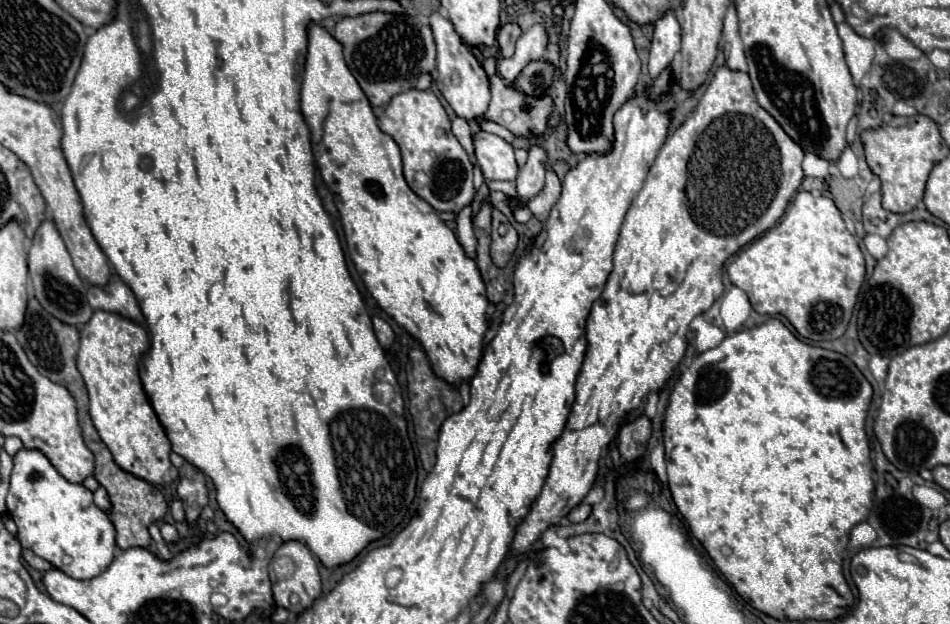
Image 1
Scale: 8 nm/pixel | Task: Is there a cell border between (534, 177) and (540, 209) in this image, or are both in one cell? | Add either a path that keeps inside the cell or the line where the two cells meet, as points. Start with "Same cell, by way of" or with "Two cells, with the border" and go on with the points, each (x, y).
Two cells, with the border (525, 205), (544, 188), (545, 174), (548, 167)

